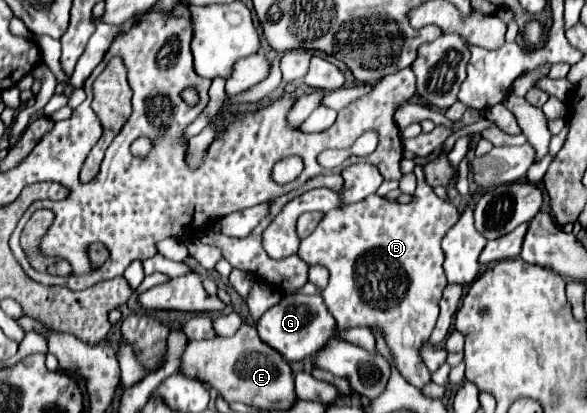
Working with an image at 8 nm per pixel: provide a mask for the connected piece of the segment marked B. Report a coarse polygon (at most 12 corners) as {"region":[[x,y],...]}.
{"region":[[422,165],[414,201],[332,209],[298,257],[340,329],[380,327],[402,377],[448,285],[458,221]]}

